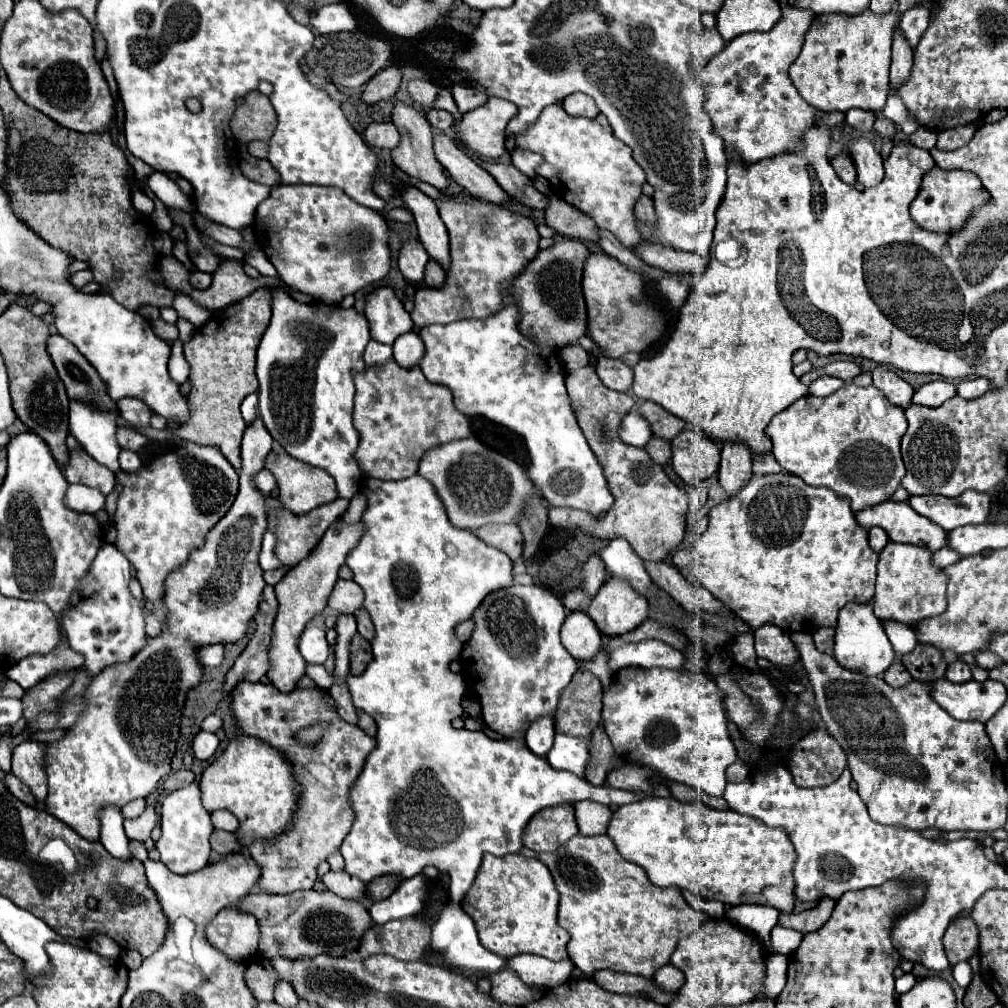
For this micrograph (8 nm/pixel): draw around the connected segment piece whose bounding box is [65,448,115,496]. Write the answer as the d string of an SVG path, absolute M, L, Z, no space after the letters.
M83 448L69 452L69 460L65 464L65 478L71 484L81 482L85 486L97 488L105 496L115 486L115 474L109 468L101 466L97 460L93 460Z

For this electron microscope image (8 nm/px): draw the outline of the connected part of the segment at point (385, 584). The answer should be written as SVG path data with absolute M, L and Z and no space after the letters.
M419 474L405 478L405 480L397 480L397 482L385 482L385 480L375 480L369 478L365 480L365 484L361 486L361 490L367 496L367 512L363 514L363 522L367 524L367 532L363 534L363 540L357 544L357 548L351 552L351 556L347 558L347 566L353 570L355 574L355 582L363 588L364 602L363 608L369 612L371 620L375 628L375 636L371 641L371 649L373 662L367 666L367 670L361 676L347 676L347 686L349 692L353 696L353 704L355 708L367 712L375 722L377 722L377 746L375 750L369 754L365 768L357 780L357 784L351 790L351 802L355 808L355 822L351 832L345 836L343 844L341 844L341 854L345 858L345 872L351 876L361 878L363 882L371 882L377 876L383 874L397 874L401 878L413 878L415 874L421 874L421 870L425 866L435 866L441 872L447 872L451 876L451 886L449 886L449 896L453 902L461 902L463 896L467 894L467 890L471 888L475 874L481 868L483 862L483 854L493 852L495 856L507 856L507 854L515 854L523 848L523 834L525 828L529 824L529 820L541 812L547 806L559 806L559 804L575 804L581 800L595 800L601 804L627 804L627 802L635 802L641 800L641 794L635 792L625 792L625 790L613 790L609 786L593 786L587 780L579 780L577 776L571 776L569 772L555 772L547 760L535 756L525 744L517 742L517 739L493 740L489 738L483 731L455 730L451 726L451 720L457 716L457 706L461 706L463 694L465 694L465 682L461 678L461 674L455 674L449 670L449 664L453 660L457 660L463 652L463 642L455 636L455 626L463 620L469 620L473 616L473 612L479 608L479 604L485 600L485 596L489 596L491 592L497 592L501 588L509 588L513 584L513 566L511 560L505 552L491 548L487 544L481 544L479 538L473 536L473 532L469 530L459 530L455 528L447 514L445 508L441 504L441 500L435 496L435 490L431 488L431 484L427 484Z

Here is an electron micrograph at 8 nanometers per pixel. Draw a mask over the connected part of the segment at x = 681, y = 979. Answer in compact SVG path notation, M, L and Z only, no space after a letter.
M665 964L663 968L659 968L659 972L655 972L653 976L655 984L659 984L659 988L663 992L669 992L669 994L675 994L679 992L679 988L685 984L685 976L683 972L679 972L675 966L671 964Z

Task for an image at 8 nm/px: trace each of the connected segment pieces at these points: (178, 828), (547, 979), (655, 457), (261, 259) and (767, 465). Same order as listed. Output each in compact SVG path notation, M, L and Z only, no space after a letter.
M191 782L185 788L179 788L167 794L161 802L161 838L155 842L155 848L161 854L161 862L175 874L187 874L203 870L209 864L209 836L213 824L209 812L201 804L199 784Z
M513 956L507 960L507 968L515 970L525 984L539 984L545 988L553 988L555 984L563 984L573 974L573 962L567 960L543 960L543 956Z
M651 438L651 440L647 442L645 450L647 450L647 454L651 456L651 460L653 460L655 464L665 466L665 464L669 464L669 460L671 460L671 446L669 446L669 442L665 442L665 440Z
M255 252L255 256L247 256L245 262L251 264L253 268L257 268L263 276L273 276L273 278L277 278L277 272L275 272L273 264L267 260L267 256L265 256L263 252Z
M771 454L753 458L753 472L755 474L771 474L771 472L779 472L779 470L781 470L781 466L775 462L775 458Z

